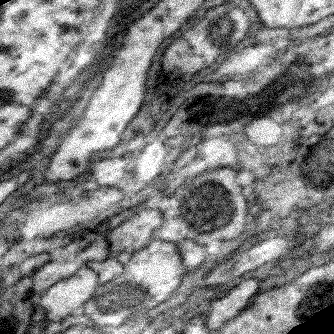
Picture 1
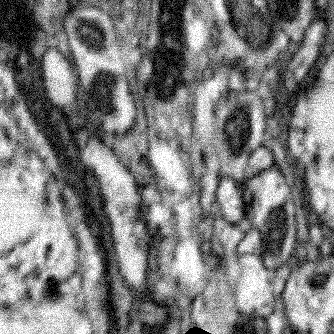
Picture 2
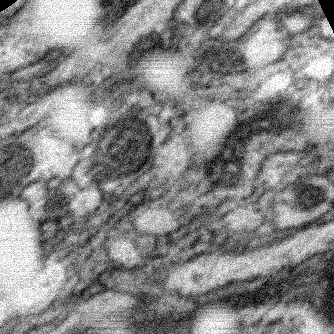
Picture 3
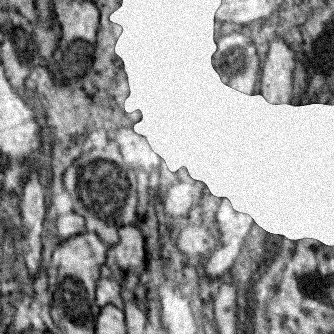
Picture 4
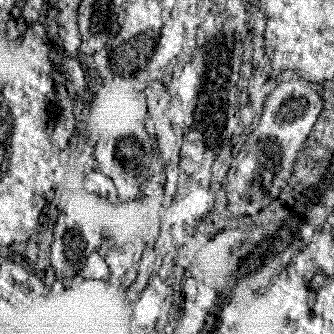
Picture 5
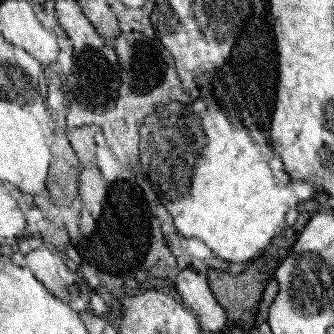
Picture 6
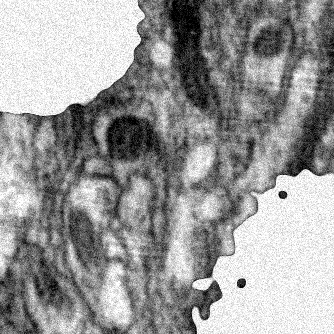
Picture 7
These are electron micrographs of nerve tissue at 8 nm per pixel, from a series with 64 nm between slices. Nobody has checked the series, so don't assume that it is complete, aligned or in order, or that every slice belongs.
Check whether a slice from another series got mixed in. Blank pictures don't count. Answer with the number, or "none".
6

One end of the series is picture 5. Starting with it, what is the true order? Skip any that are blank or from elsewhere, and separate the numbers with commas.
5, 2, 7, 1, 4, 3

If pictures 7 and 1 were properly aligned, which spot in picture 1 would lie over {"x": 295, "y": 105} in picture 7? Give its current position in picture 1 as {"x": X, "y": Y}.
{"x": 144, "y": 44}

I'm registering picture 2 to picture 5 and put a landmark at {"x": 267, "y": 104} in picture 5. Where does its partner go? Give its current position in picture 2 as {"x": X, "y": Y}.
{"x": 119, "y": 43}

